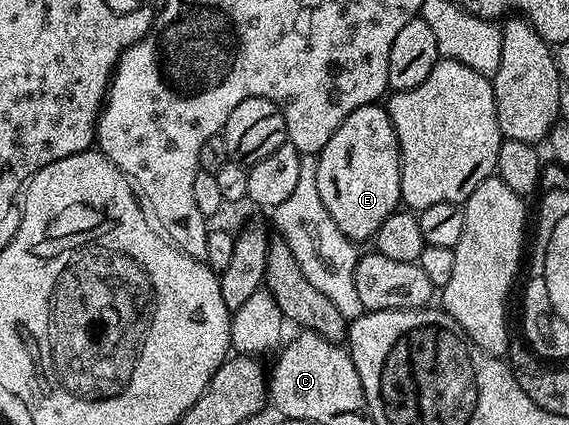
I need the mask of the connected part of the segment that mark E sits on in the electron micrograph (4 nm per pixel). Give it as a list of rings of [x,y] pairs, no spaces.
[[[370,103],[361,109],[353,109],[349,117],[329,137],[329,145],[318,154],[317,165],[317,193],[321,193],[321,201],[325,201],[325,209],[329,209],[329,217],[337,221],[337,229],[345,233],[352,241],[359,239],[370,240],[377,233],[377,229],[385,221],[385,217],[392,215],[400,206],[401,200],[401,165],[399,164],[399,142],[387,116],[386,106]]]

